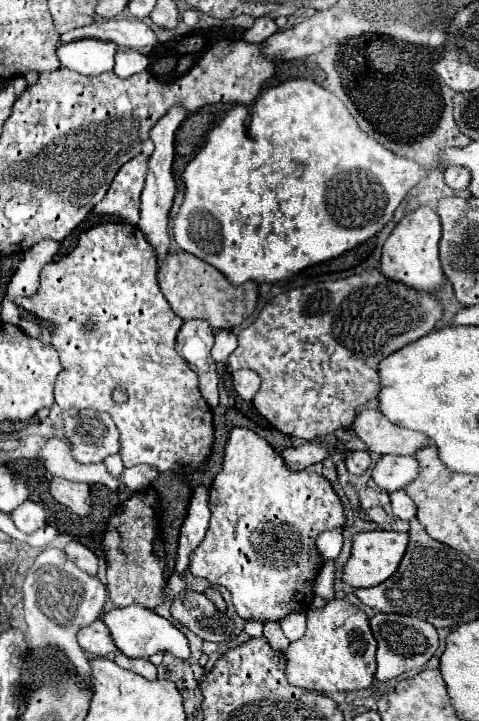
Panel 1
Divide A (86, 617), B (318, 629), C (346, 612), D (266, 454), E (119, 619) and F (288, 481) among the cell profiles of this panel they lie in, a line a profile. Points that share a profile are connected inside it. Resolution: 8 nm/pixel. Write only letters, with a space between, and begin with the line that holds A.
A
B C
D F
E

